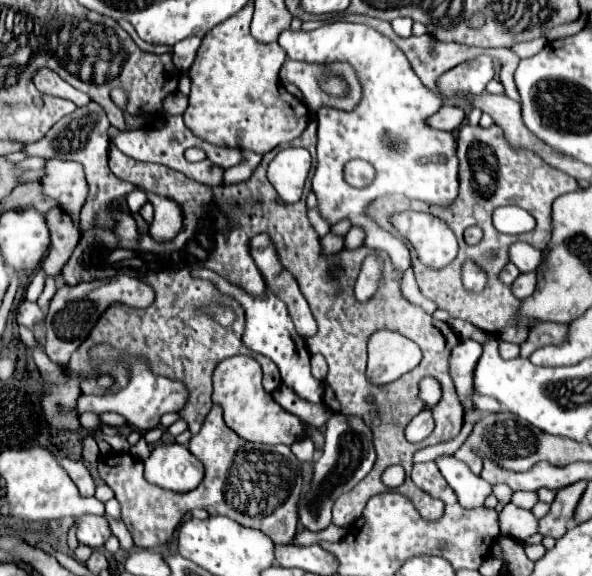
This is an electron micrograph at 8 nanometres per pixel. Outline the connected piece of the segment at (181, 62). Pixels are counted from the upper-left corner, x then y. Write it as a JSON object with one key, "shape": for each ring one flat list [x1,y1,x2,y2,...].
{"shape":[[188,37,180,43,174,45,172,49,172,61,180,67,180,69,188,69,196,57,196,51,200,47,200,39,198,37]]}

